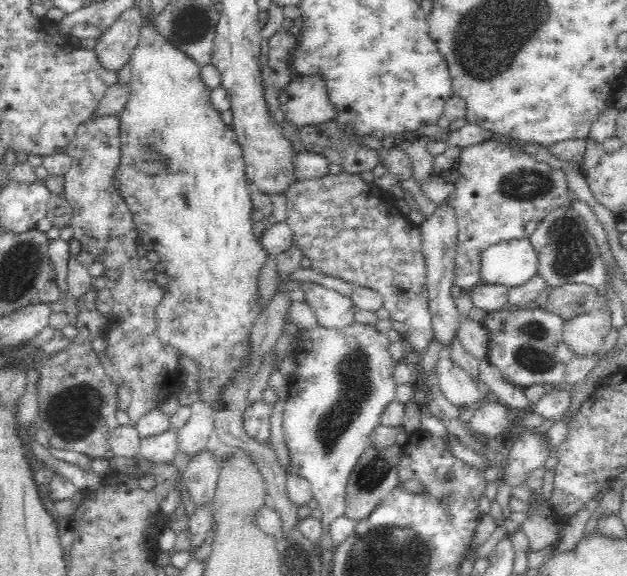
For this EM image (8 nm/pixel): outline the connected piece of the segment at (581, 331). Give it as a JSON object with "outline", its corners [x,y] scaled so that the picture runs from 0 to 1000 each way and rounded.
{"outline":[[[962,528],[900,554],[901,594],[920,616],[943,616],[954,609],[974,571],[974,536]]]}

